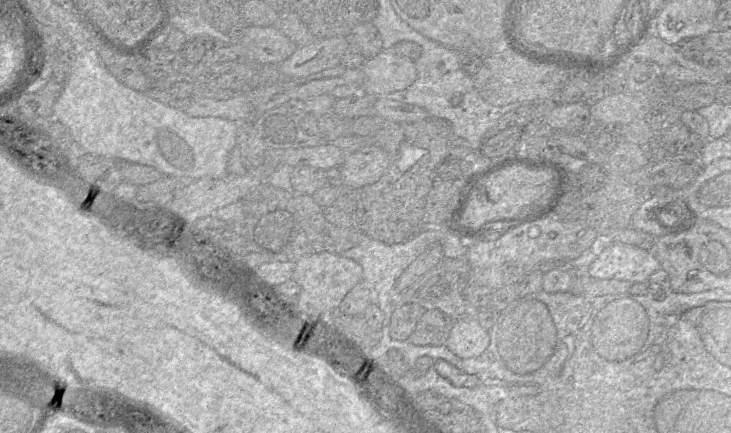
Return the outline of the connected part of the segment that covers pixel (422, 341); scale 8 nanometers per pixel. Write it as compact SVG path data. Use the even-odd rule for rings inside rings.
M426 308L408 341L415 345L445 345L454 321L437 308Z

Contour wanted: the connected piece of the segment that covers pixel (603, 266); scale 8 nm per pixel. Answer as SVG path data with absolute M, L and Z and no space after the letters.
M605 242L587 273L596 279L615 279L631 283L646 282L660 263L652 251L621 242Z

